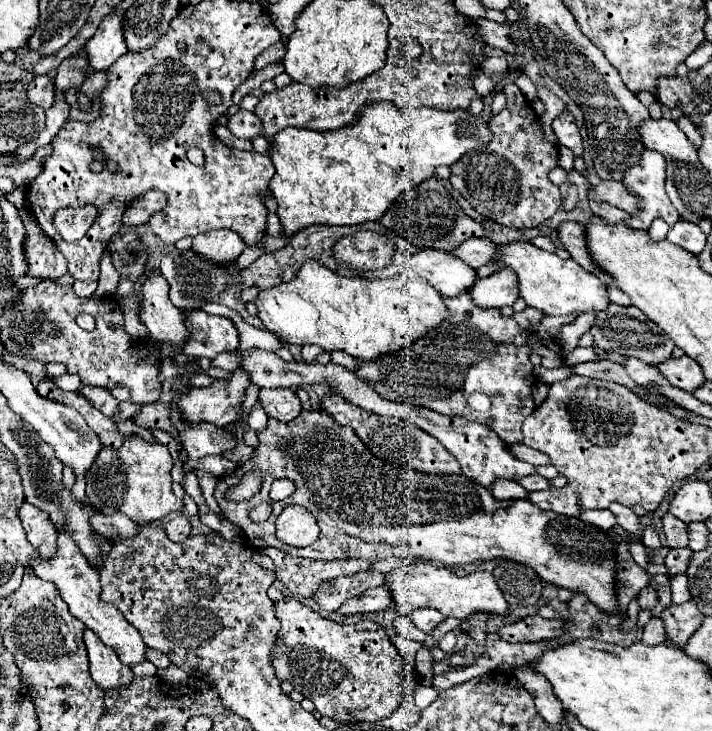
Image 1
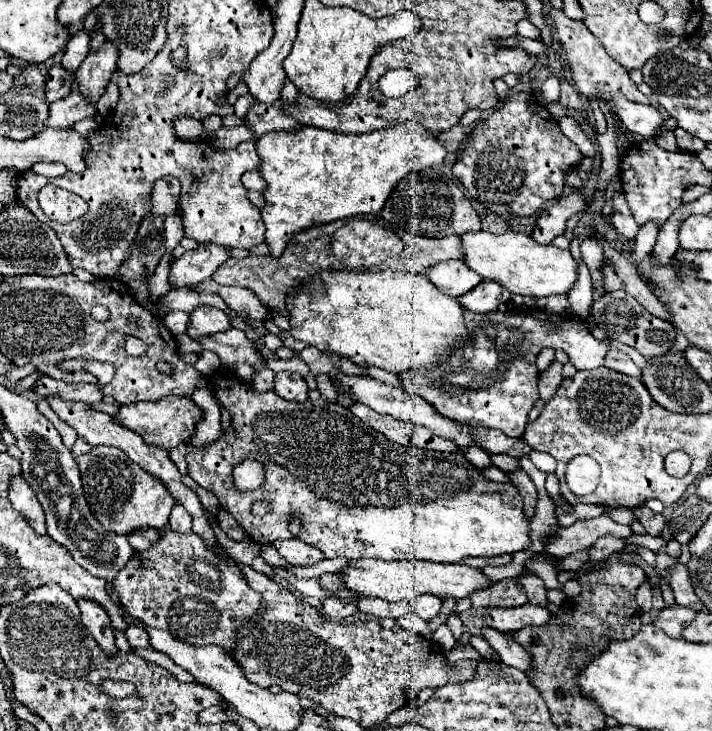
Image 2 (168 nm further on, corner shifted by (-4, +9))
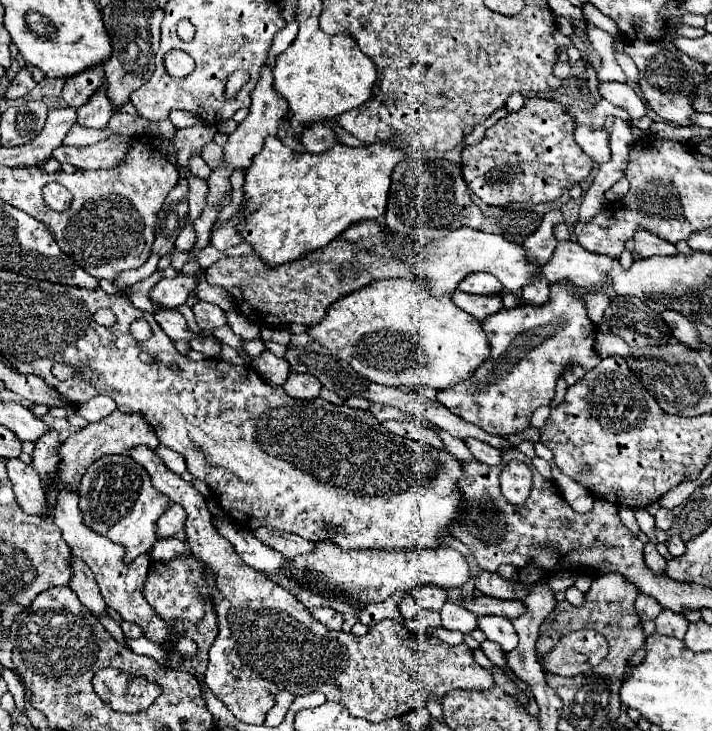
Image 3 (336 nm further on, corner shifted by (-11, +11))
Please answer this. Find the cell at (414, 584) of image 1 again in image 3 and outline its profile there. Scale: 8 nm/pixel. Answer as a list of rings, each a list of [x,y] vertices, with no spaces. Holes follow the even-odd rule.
[[[319,541],[315,553],[299,555],[291,561],[297,579],[307,581],[319,589],[345,593],[357,603],[379,603],[395,595],[395,591],[411,593],[421,583],[443,589],[461,587],[469,579],[469,565],[465,557],[449,547],[443,549],[411,549],[411,551],[349,551],[345,553],[331,541]]]

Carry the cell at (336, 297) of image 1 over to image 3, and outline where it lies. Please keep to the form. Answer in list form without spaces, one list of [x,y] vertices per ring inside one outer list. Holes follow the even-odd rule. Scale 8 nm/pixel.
[[[397,277],[371,281],[363,289],[349,293],[349,297],[341,297],[339,301],[335,301],[335,305],[327,309],[327,317],[323,317],[319,325],[307,327],[305,333],[313,341],[331,349],[331,353],[347,361],[365,379],[391,387],[451,387],[459,381],[465,381],[477,369],[477,365],[489,357],[489,341],[481,329],[481,323],[469,313],[463,313],[463,309],[455,307],[449,293],[443,297],[431,295],[431,287],[419,279]]]

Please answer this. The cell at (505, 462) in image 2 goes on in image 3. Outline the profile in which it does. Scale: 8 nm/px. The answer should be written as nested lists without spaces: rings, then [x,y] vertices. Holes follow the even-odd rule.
[[[467,439],[465,443],[471,449],[471,453],[475,455],[475,459],[485,463],[485,465],[499,465],[503,461],[501,459],[501,455],[503,455],[501,449],[495,449],[495,447],[491,447],[491,445],[487,445],[479,439]]]

